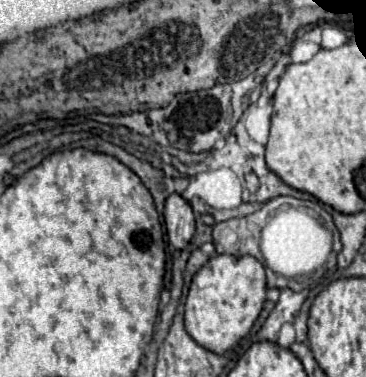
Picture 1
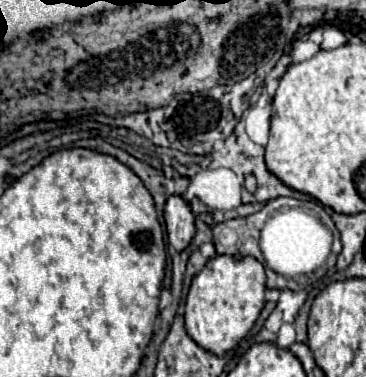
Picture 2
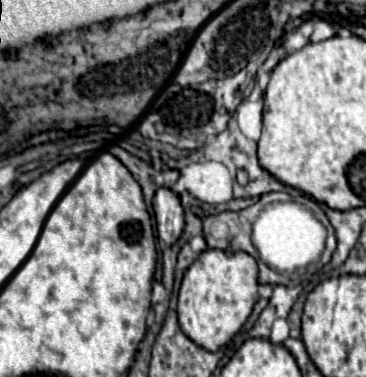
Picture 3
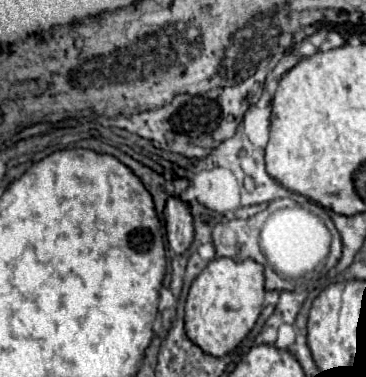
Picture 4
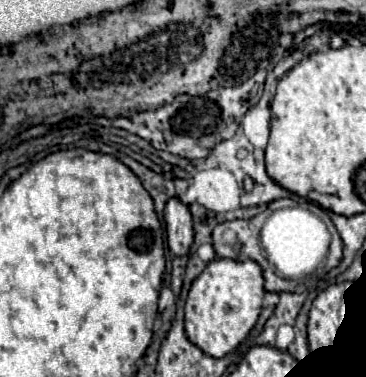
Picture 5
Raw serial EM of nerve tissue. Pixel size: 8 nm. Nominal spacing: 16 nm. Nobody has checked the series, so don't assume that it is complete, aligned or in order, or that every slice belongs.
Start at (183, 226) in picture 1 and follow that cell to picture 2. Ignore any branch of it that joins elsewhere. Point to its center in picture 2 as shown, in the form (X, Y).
(179, 220)

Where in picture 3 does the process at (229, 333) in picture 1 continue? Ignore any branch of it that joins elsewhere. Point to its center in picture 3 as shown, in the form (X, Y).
(216, 297)

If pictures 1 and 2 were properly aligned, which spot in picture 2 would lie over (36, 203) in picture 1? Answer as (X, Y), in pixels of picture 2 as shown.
(36, 203)

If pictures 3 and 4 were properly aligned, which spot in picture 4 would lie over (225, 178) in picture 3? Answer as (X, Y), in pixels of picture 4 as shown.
(233, 184)

